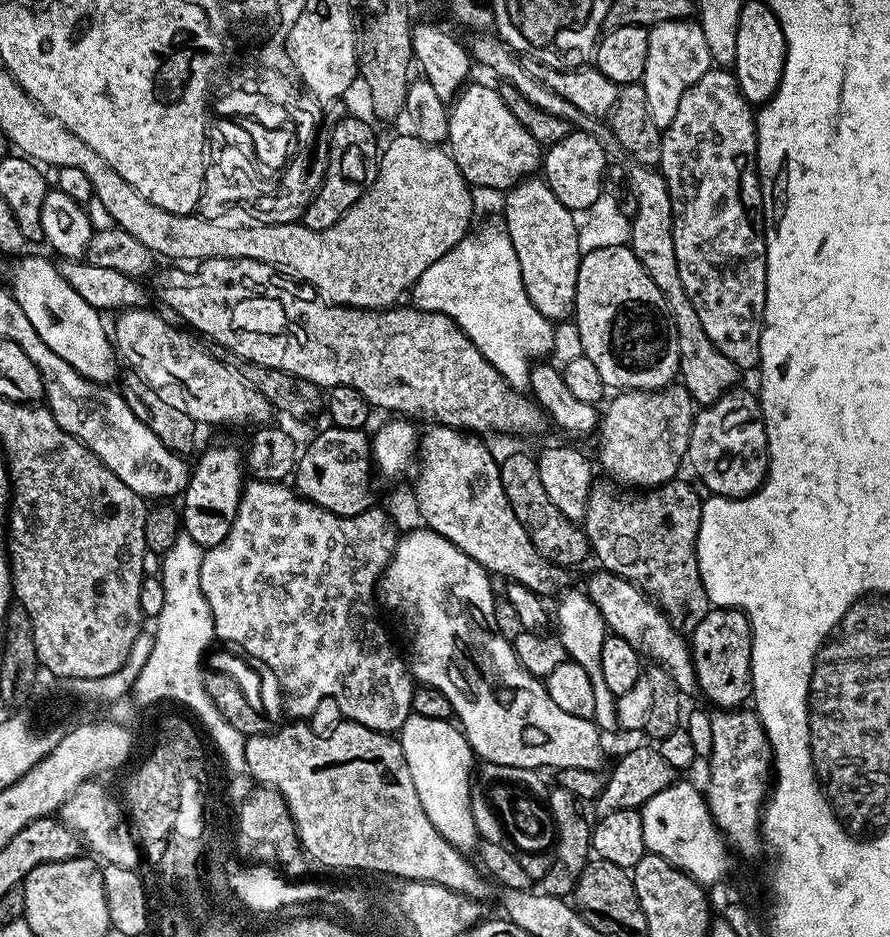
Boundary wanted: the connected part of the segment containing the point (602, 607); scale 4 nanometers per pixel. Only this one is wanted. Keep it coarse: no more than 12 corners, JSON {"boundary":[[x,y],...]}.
{"boundary":[[596,570],[586,595],[611,635],[697,691],[689,641],[648,593]]}

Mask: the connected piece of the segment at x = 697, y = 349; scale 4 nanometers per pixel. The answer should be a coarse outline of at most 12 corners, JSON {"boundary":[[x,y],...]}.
{"boundary":[[633,163],[630,247],[678,334],[679,383],[697,405],[741,383],[706,338],[674,254],[664,176]]}

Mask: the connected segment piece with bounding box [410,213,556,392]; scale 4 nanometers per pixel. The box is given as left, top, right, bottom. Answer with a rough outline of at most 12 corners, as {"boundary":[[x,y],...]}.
{"boundary":[[499,213],[431,263],[450,317],[516,391],[556,340]]}

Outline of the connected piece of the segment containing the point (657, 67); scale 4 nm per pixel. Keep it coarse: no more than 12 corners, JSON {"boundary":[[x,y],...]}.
{"boundary":[[695,19],[648,29],[642,83],[654,126],[713,63]]}

